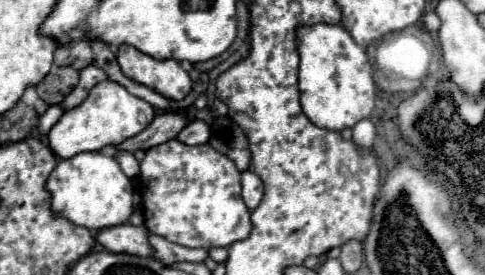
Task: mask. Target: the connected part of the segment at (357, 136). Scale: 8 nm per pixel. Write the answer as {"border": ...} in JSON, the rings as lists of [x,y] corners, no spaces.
{"border":[[[366,117],[362,121],[358,121],[354,125],[354,133],[352,133],[352,139],[356,145],[360,147],[370,147],[372,141],[374,141],[374,135],[376,135],[376,129],[374,129],[374,123]]]}

